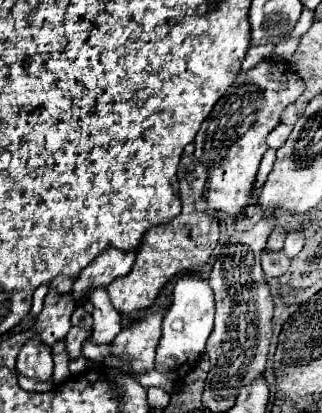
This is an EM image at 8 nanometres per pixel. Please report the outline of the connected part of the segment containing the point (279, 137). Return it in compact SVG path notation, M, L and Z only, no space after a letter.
M279 124L279 126L267 136L267 144L269 144L269 148L273 148L273 150L281 148L281 146L285 144L285 140L287 140L289 134L291 134L291 126L287 126L287 124Z

